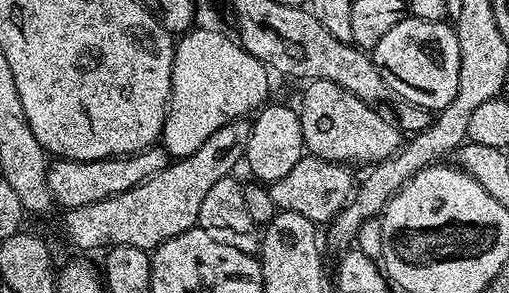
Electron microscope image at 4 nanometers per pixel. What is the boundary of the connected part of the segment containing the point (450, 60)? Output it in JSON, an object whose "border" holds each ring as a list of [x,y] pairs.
{"border":[[[402,18],[381,40],[377,40],[373,51],[375,66],[381,72],[385,84],[393,88],[405,100],[438,112],[444,110],[457,96],[457,75],[461,72],[461,52],[457,44],[454,25],[433,20]]]}

